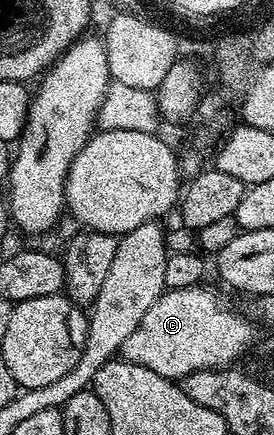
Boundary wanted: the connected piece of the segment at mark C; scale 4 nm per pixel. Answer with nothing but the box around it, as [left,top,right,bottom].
[119,287,257,382]

